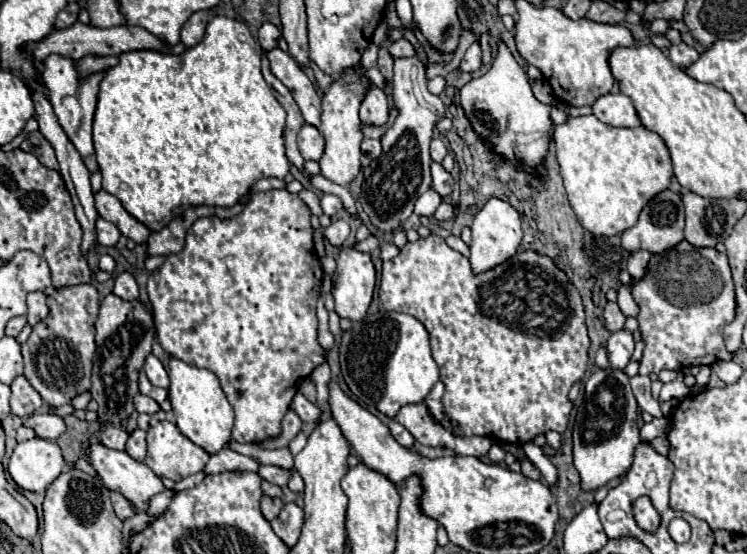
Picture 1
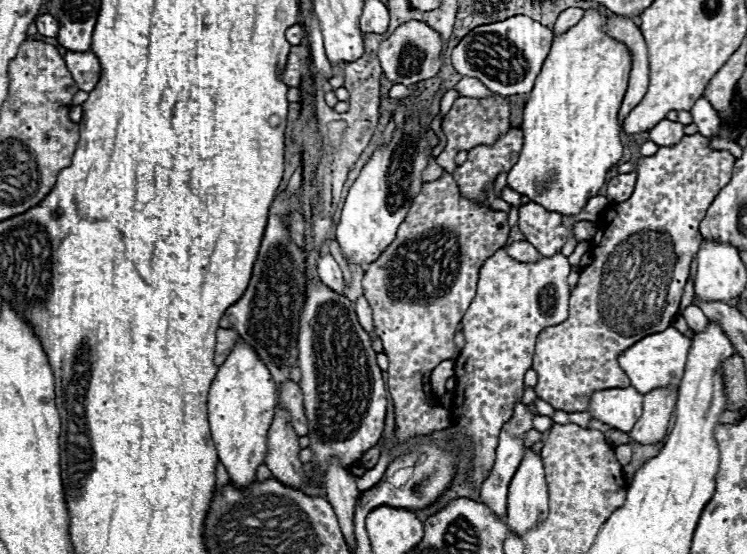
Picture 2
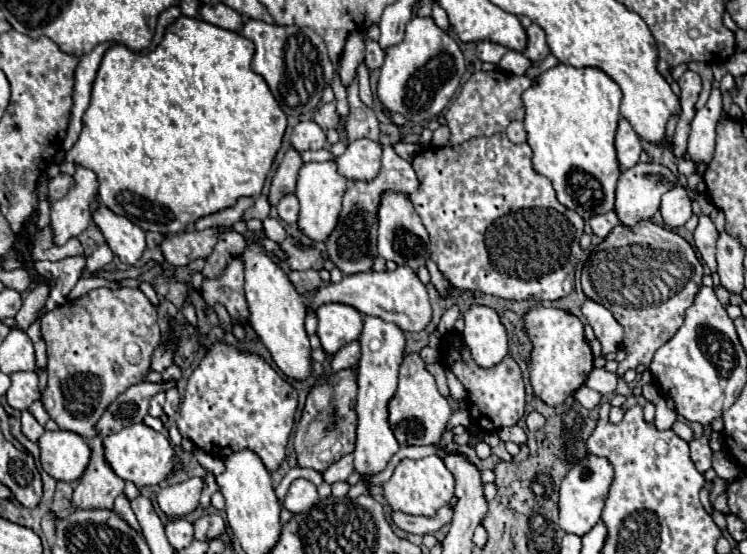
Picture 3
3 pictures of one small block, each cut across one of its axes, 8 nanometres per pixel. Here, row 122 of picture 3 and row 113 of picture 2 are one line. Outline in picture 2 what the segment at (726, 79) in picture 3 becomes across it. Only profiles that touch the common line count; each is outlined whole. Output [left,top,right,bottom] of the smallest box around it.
[690,98,720,136]

